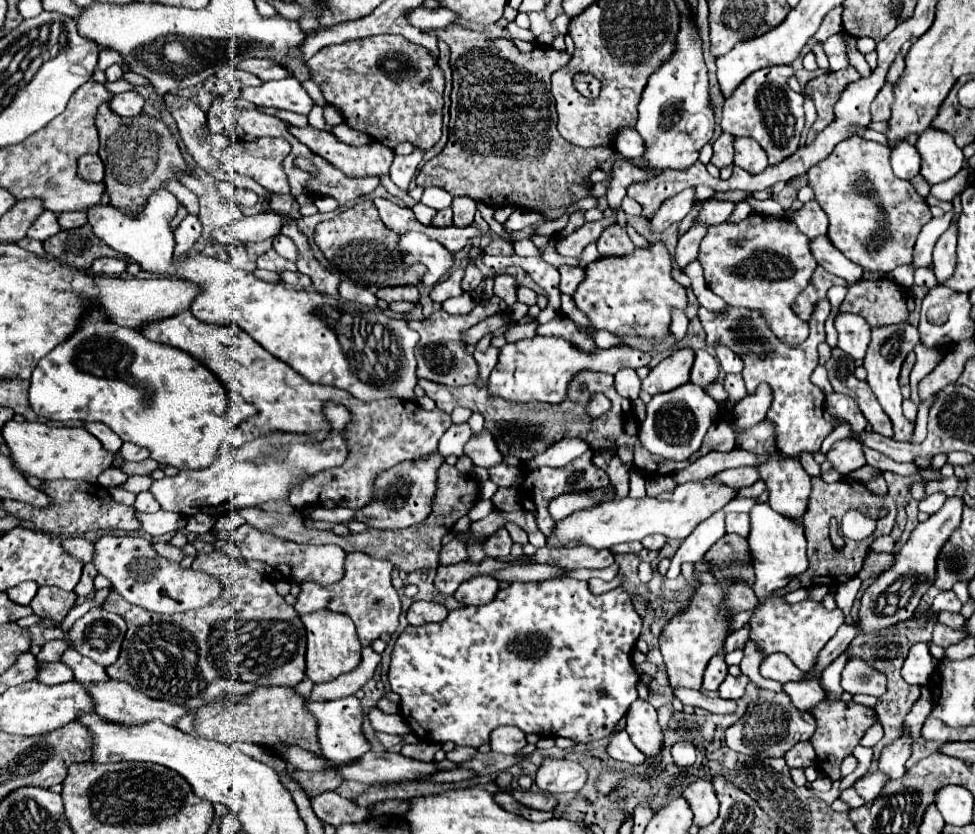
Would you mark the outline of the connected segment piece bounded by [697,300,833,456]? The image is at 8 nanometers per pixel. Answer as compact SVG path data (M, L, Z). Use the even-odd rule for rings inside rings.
M825 300L825 302L819 302L819 304L817 304L817 310L813 312L813 318L811 318L811 322L809 322L811 336L809 336L801 346L789 348L787 344L783 344L781 340L775 338L775 334L767 328L767 324L763 322L763 318L761 318L757 312L751 312L751 310L733 310L733 308L729 308L725 314L717 316L717 314L713 314L713 312L709 312L709 310L705 310L703 307L697 310L697 318L701 320L706 336L709 337L709 339L706 339L707 345L711 346L711 348L715 348L717 342L721 340L723 346L731 348L735 354L741 354L741 358L743 358L743 362L745 362L743 378L745 378L747 394L753 394L753 392L757 390L757 386L763 384L763 382L769 384L769 388L771 388L771 392L773 392L773 404L771 404L771 408L769 408L769 412L767 412L767 420L769 420L769 422L773 424L773 428L775 428L775 436L773 436L773 438L775 438L777 448L779 448L781 452L789 454L789 456L799 456L801 452L811 452L811 454L815 454L815 452L821 448L823 440L833 432L833 426L831 426L829 422L825 422L825 418L823 418L825 394L809 380L811 372L815 370L815 366L817 366L817 362L819 362L817 346L819 346L821 342L825 342L825 328L823 328L823 326L825 326L825 320L827 320L829 312L831 312L829 302L827 302L827 300Z

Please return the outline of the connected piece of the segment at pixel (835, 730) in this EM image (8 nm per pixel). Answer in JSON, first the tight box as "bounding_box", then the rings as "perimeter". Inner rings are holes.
{"bounding_box":[809,698,875,782],"perimeter":[[[825,698],[817,706],[813,706],[811,714],[817,722],[817,730],[809,742],[813,744],[813,748],[817,752],[817,766],[827,778],[831,778],[831,782],[837,782],[841,778],[840,766],[843,758],[853,752],[853,748],[859,744],[859,740],[867,732],[867,728],[873,726],[875,710],[859,706],[855,702],[841,702],[841,700],[829,702],[829,698]]]}

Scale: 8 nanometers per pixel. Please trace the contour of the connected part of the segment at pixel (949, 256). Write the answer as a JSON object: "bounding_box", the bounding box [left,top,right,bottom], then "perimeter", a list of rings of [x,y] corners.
{"bounding_box":[933,224,957,282],"perimeter":[[[957,224],[951,226],[941,234],[933,250],[933,274],[937,282],[945,282],[955,270],[955,248],[957,248]]]}

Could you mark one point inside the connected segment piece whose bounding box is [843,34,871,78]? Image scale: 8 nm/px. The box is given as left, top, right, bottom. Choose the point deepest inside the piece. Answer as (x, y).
(856, 59)

